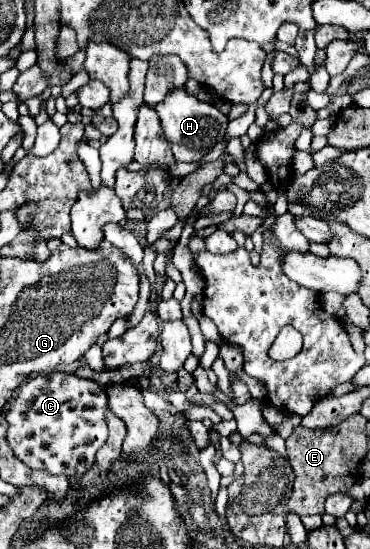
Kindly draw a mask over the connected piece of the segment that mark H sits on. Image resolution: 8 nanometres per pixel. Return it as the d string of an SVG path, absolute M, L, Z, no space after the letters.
M185 88L173 90L161 104L157 104L157 114L161 114L165 138L169 138L177 162L201 160L225 136L229 124L229 118L223 112L219 112L209 102L199 102L195 96L189 96Z

